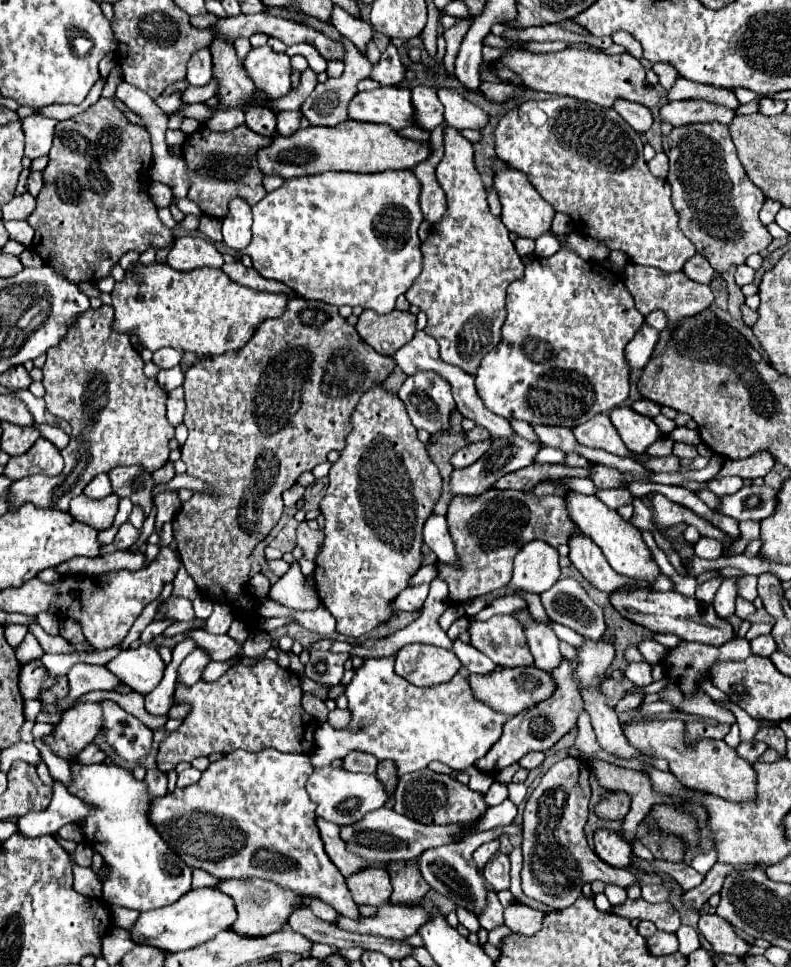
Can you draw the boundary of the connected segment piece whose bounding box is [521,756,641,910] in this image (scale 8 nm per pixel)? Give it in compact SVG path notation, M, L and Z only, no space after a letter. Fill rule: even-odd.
M569 756L553 764L541 778L535 792L529 796L523 810L521 890L537 902L557 910L571 906L579 898L581 888L595 880L621 888L629 888L633 884L641 886L641 880L633 872L601 864L595 852L587 846L583 824L587 822L587 806L591 796L589 776L589 764L581 758Z

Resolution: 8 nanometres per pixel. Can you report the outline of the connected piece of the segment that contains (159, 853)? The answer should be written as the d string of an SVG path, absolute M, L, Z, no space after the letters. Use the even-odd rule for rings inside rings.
M75 756L69 758L69 770L71 782L67 784L67 790L93 808L79 822L79 828L85 844L89 844L93 852L99 852L109 868L109 878L103 882L103 898L111 906L147 912L169 906L191 890L191 868L167 846L167 842L149 822L149 806L153 796L149 796L143 780L137 780L131 770L125 770L117 764L101 762L81 766L77 764ZM167 864L175 864L179 872L171 874Z

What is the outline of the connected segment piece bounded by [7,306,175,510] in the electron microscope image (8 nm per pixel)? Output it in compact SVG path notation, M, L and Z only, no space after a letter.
M101 306L97 310L89 308L77 318L77 324L69 330L69 336L47 352L47 362L43 366L43 386L45 386L45 404L47 410L71 424L71 440L65 446L69 456L65 458L65 468L59 476L25 476L17 480L7 492L9 508L17 508L25 502L35 504L37 508L57 508L69 510L69 502L83 492L83 488L101 472L109 472L115 466L143 466L149 472L159 470L169 460L169 440L175 438L175 428L165 416L167 392L157 384L155 378L143 374L143 360L133 348L131 338L113 330L113 308Z

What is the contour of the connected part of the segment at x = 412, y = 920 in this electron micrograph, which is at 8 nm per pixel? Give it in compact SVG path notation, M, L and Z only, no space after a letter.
M385 904L379 908L375 918L361 918L361 920L349 920L349 918L339 918L337 926L351 930L351 932L361 932L361 934L377 934L385 938L395 938L395 940L405 940L417 930L429 922L431 916L425 912L425 908L417 906L393 906Z

